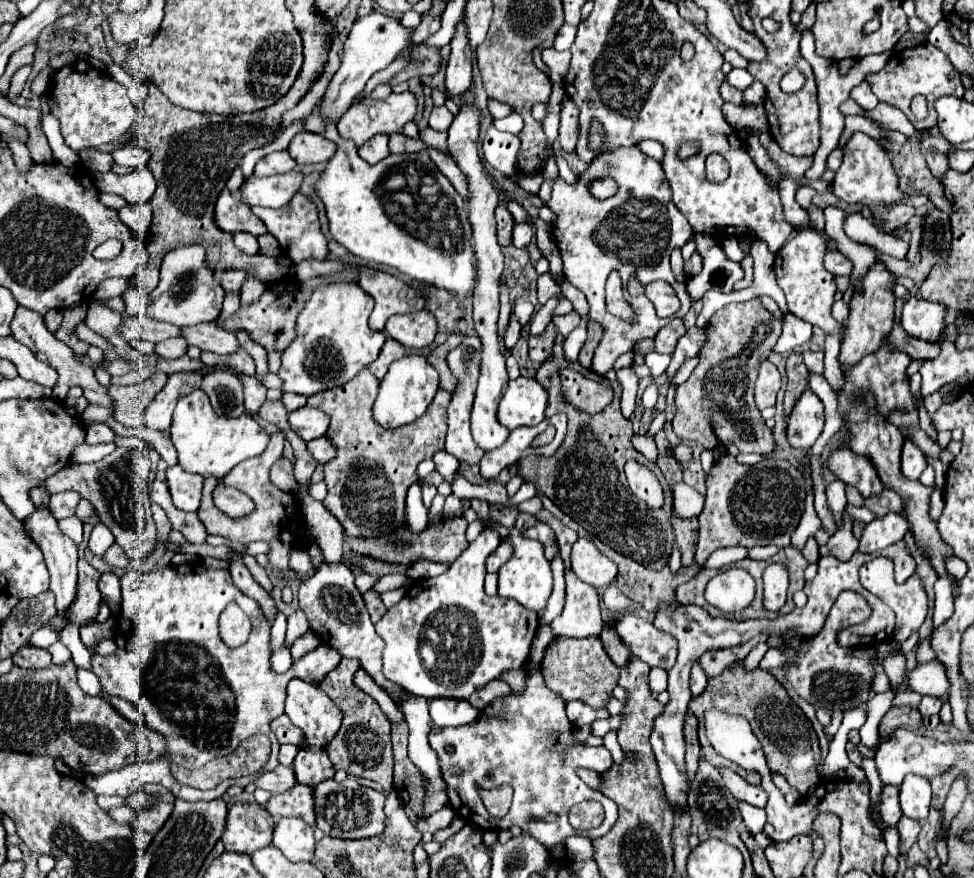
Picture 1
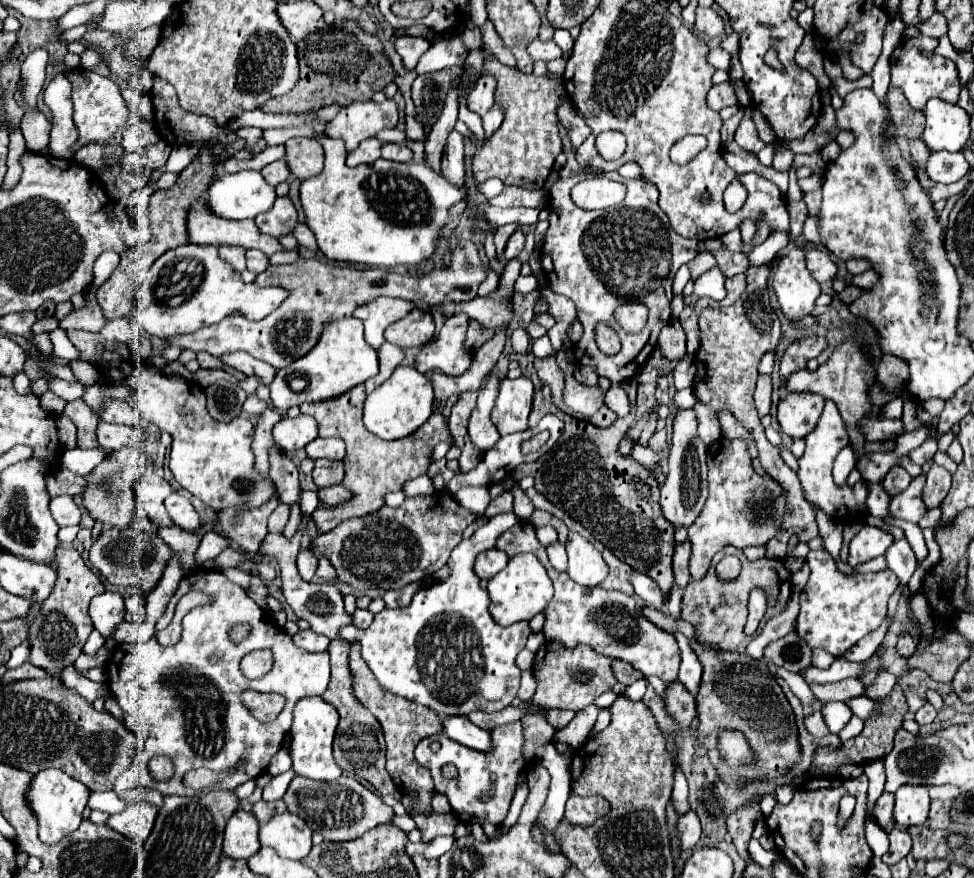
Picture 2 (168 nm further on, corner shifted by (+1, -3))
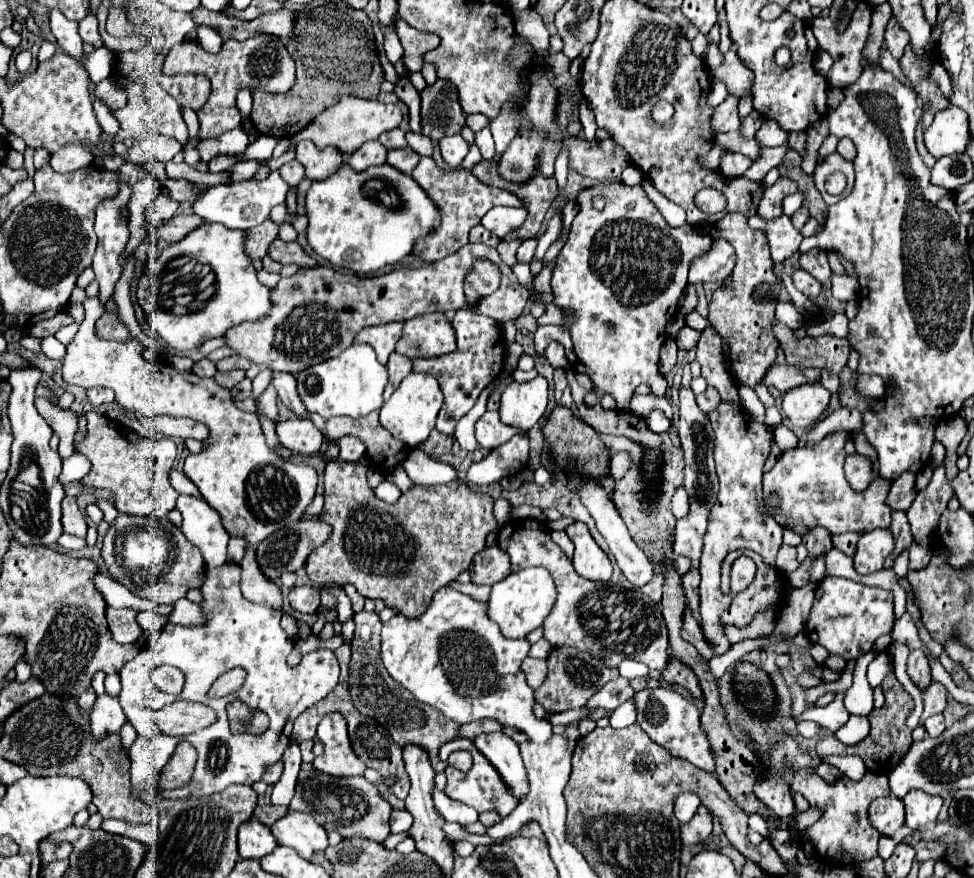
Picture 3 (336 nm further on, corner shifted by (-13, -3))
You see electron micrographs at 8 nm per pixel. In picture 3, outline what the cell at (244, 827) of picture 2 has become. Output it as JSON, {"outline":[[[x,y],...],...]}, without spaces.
{"outline":[[[250,819],[238,829],[238,853],[242,859],[262,859],[272,853],[278,841],[274,839],[270,827],[258,823],[258,819]]]}

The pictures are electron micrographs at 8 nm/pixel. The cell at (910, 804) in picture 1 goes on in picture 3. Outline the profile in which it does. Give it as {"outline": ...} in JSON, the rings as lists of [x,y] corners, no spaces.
{"outline":[[[910,791],[904,797],[904,805],[906,805],[906,821],[904,825],[910,829],[926,829],[930,827],[942,807],[942,797],[940,795],[930,795],[924,791]]]}

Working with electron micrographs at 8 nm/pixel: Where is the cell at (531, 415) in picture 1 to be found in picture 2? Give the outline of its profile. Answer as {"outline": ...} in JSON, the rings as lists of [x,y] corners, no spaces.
{"outline":[[[528,377],[504,379],[500,385],[500,395],[492,409],[492,423],[496,425],[500,435],[526,431],[528,415],[532,411],[534,387]]]}

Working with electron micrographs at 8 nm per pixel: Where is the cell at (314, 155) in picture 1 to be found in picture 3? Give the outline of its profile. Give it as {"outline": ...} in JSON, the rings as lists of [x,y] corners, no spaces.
{"outline":[[[312,141],[296,143],[296,159],[304,165],[306,177],[312,181],[326,179],[338,171],[344,157],[334,147],[318,149]]]}

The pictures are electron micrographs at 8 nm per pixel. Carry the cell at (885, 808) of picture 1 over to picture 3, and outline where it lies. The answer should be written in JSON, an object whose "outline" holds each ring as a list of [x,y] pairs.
{"outline":[[[888,795],[882,799],[874,799],[870,803],[870,823],[880,835],[894,835],[904,825],[904,803],[902,799]]]}

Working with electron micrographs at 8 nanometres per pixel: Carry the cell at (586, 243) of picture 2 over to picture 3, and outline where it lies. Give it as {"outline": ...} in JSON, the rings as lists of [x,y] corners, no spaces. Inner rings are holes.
{"outline":[[[610,181],[606,185],[596,185],[580,191],[580,213],[574,217],[572,231],[568,235],[566,245],[562,247],[554,273],[552,273],[552,293],[554,305],[564,311],[566,319],[572,323],[562,325],[546,325],[538,327],[534,333],[534,349],[536,355],[544,357],[546,347],[552,341],[570,343],[572,353],[584,367],[574,367],[576,371],[586,373],[594,387],[586,393],[586,405],[598,405],[604,395],[612,395],[618,405],[630,405],[630,397],[638,385],[648,385],[652,395],[664,397],[666,379],[658,371],[658,351],[666,339],[666,325],[678,311],[678,299],[686,287],[688,265],[694,257],[704,255],[710,245],[710,235],[696,235],[690,225],[680,229],[670,227],[658,209],[646,197],[642,185],[626,187],[618,181]],[[602,195],[606,199],[606,209],[596,211],[592,207],[592,199]]]}

